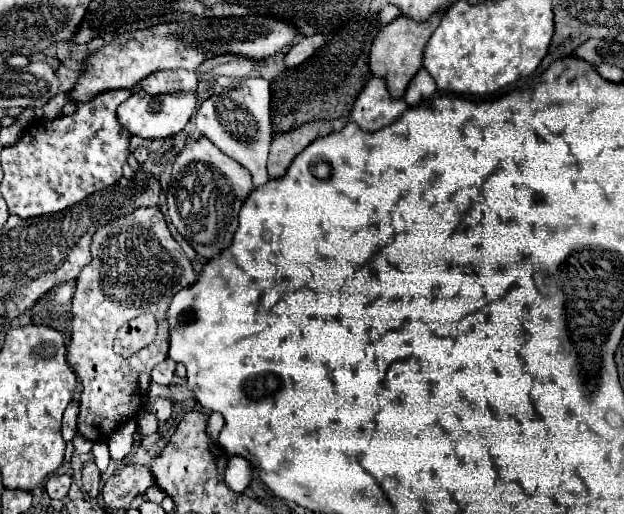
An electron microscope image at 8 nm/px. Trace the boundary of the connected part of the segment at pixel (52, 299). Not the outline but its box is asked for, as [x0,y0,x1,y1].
[32,290,72,340]

